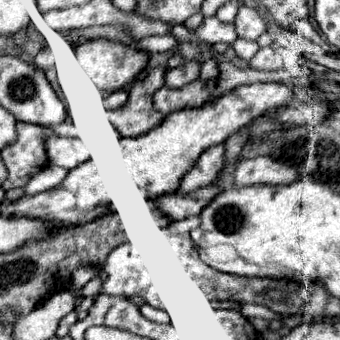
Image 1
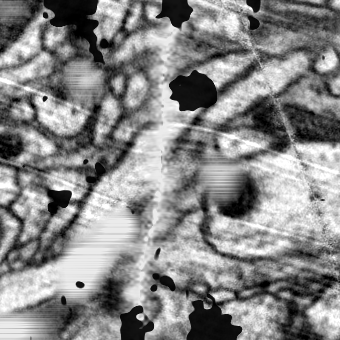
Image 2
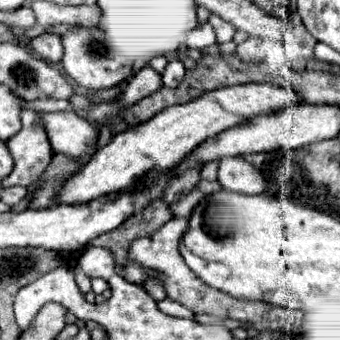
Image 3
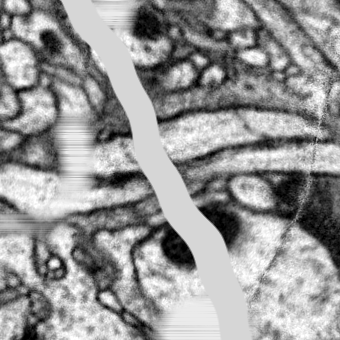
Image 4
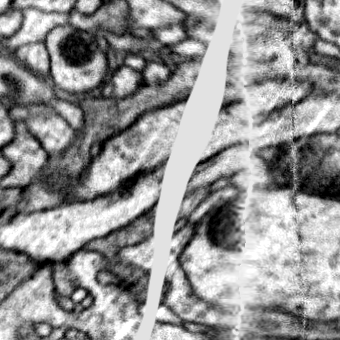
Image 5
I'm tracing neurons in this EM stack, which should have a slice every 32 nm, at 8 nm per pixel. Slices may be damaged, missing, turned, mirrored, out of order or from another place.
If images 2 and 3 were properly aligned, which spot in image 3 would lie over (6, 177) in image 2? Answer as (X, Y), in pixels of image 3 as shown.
(13, 107)

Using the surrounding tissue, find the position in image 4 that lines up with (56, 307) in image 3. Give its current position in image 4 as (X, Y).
(6, 269)

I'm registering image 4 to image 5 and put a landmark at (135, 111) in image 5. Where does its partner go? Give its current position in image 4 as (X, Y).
(180, 107)

